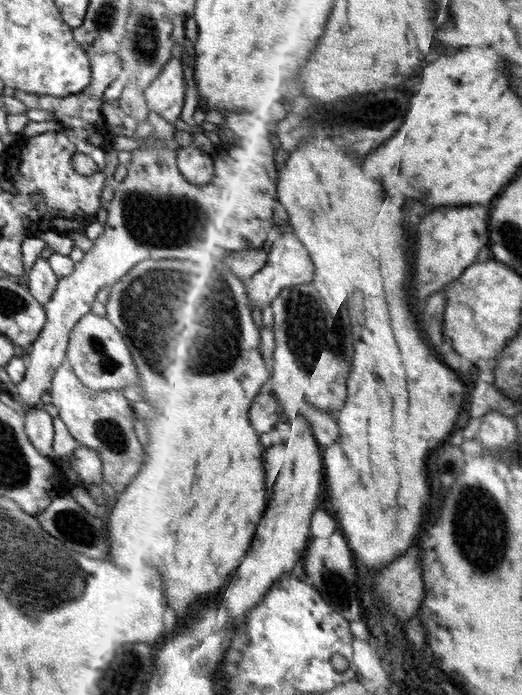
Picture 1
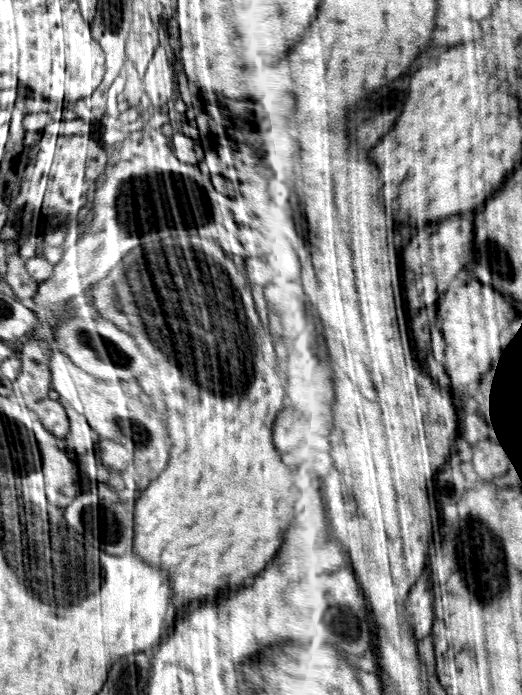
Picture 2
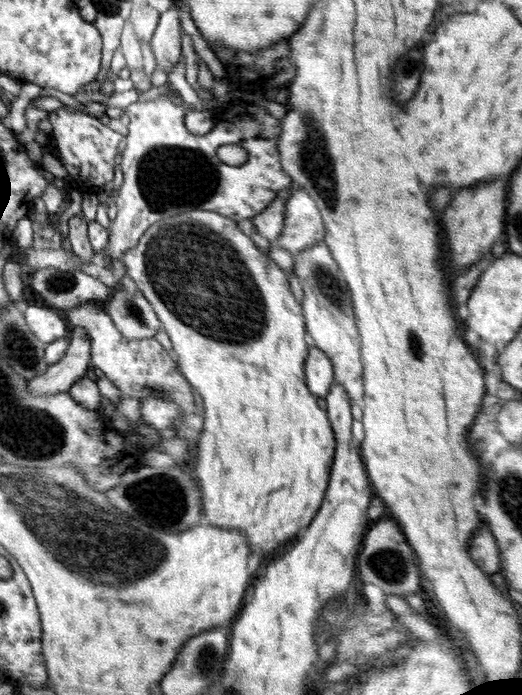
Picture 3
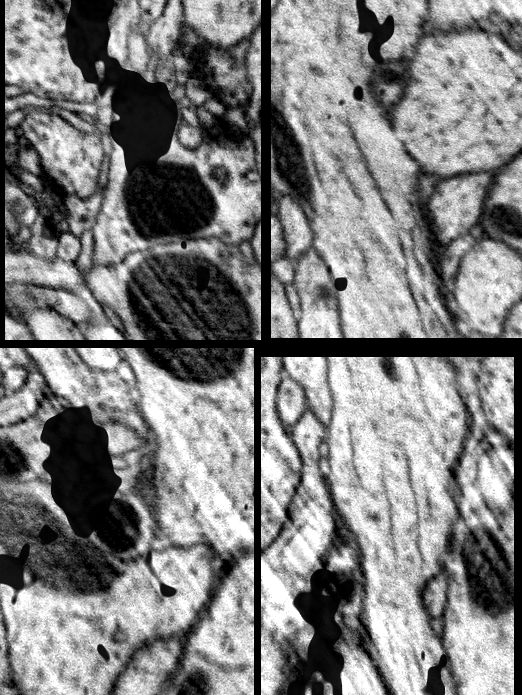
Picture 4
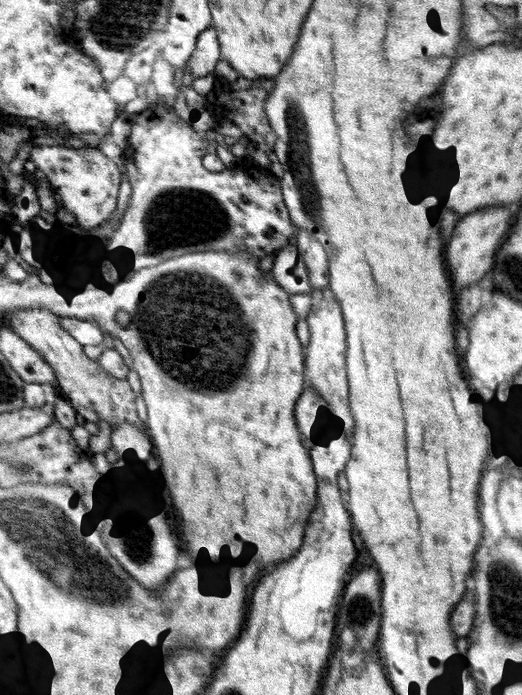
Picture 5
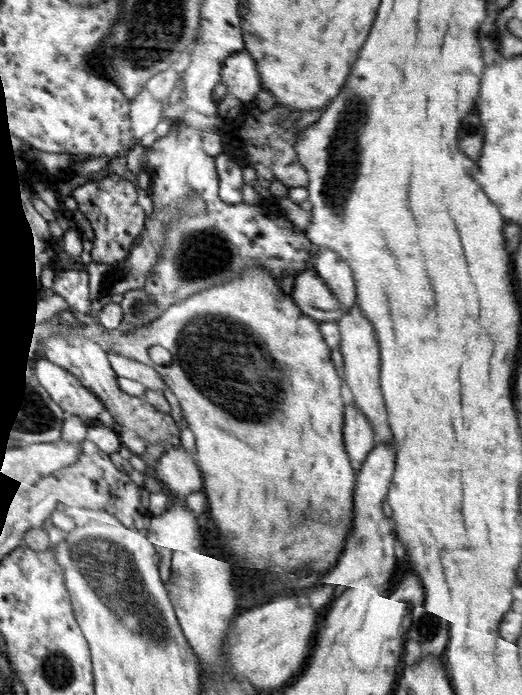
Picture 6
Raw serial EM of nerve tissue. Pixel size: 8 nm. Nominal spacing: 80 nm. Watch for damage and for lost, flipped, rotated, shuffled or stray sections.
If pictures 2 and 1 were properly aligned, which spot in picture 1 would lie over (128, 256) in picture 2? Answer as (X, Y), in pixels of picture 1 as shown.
(132, 269)

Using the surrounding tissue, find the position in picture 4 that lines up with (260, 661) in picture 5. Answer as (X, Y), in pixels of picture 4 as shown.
(232, 629)

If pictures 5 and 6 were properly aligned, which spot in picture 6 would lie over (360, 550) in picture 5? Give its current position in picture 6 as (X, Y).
(401, 567)

